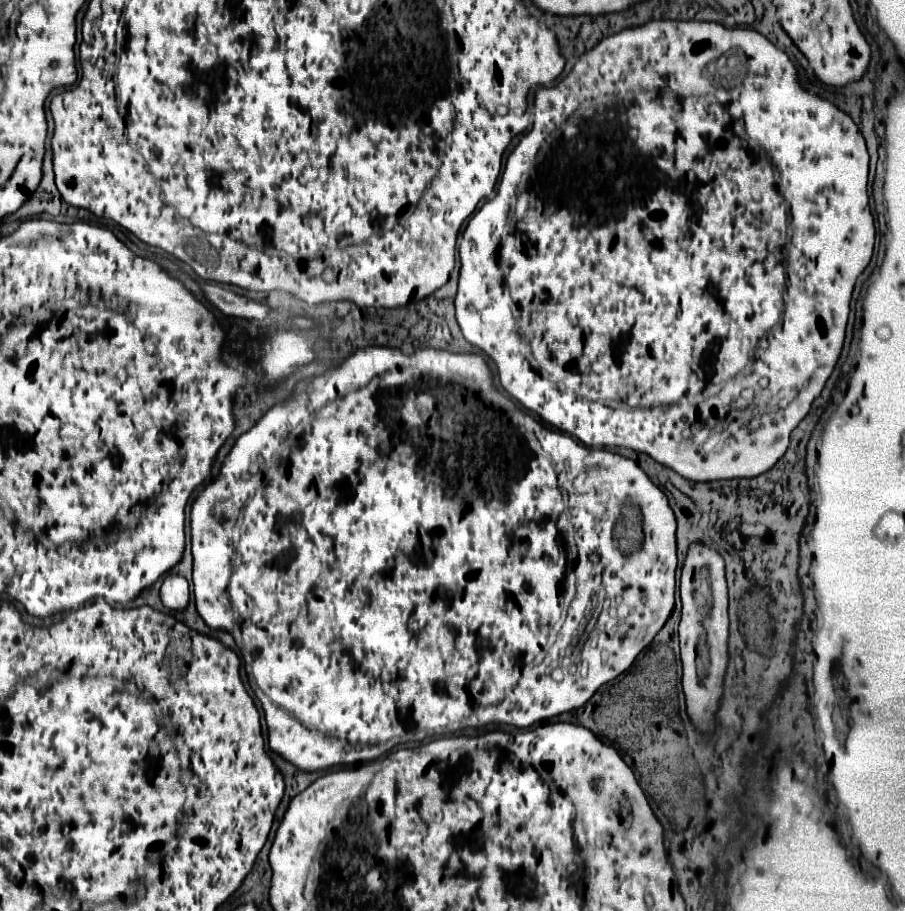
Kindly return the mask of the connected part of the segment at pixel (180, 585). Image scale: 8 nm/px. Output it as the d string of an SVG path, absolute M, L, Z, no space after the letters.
M168 575L160 587L160 599L168 609L184 609L188 605L188 581L182 575Z

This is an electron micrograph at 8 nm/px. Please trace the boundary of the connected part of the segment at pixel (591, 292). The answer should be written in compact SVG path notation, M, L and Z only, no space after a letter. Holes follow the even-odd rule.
M650 21L648 25L622 29L612 37L604 37L604 41L584 53L584 57L578 57L568 77L554 87L540 87L534 93L532 129L524 133L508 155L496 195L472 215L462 233L462 267L454 301L456 321L464 339L494 361L500 385L506 393L542 421L576 437L584 445L626 447L646 453L688 481L752 479L772 469L786 453L792 429L808 415L814 399L832 375L844 345L854 283L872 259L874 237L876 227L868 199L868 151L864 137L856 123L836 105L802 91L796 81L796 69L784 51L754 29L728 29L714 21ZM730 51L744 53L746 57L736 59L738 89L724 89L728 95L732 93L732 97L738 97L738 143L734 119L728 111L732 101L714 101L712 93L718 87L706 77L706 67ZM790 225L794 237L786 249ZM758 351L764 351L766 359L756 357L750 373L764 385L764 393L770 393L768 405L764 405L760 413L748 413L748 421L736 421L736 425L732 425L732 421L720 417L720 409L716 409L712 401L704 401L702 405L690 403L700 397L708 383L716 381L716 375L718 385L738 377L752 353ZM682 441L686 441L688 447L680 451L678 445Z

